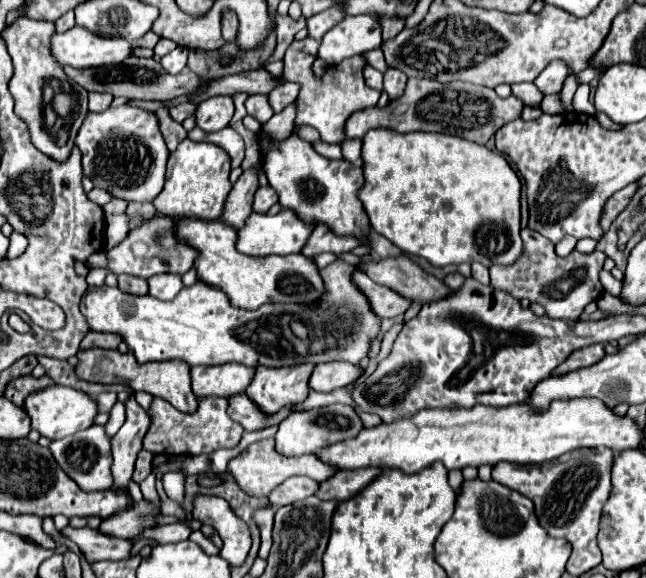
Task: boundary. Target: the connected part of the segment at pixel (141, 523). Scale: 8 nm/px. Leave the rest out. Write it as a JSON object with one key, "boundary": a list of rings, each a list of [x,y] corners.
{"boundary":[[[136,481],[128,483],[128,493],[132,495],[134,505],[124,509],[118,515],[104,519],[102,525],[100,525],[102,533],[116,535],[116,537],[122,537],[122,539],[130,539],[130,537],[136,537],[138,533],[142,533],[142,529],[154,525],[152,515],[156,515],[158,511],[142,499],[142,493],[140,493],[140,487],[138,487]]]}

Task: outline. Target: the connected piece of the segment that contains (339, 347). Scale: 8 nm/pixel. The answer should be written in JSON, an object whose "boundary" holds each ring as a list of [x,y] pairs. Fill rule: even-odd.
{"boundary":[[[336,259],[326,269],[320,269],[324,283],[328,285],[328,297],[320,305],[280,305],[268,303],[256,311],[246,311],[232,307],[228,297],[202,281],[196,281],[190,287],[182,287],[182,291],[172,301],[160,301],[152,295],[130,295],[120,291],[118,287],[88,287],[82,301],[80,311],[84,313],[88,327],[100,333],[120,335],[122,341],[130,347],[130,351],[138,357],[140,363],[148,361],[166,361],[166,359],[182,359],[190,367],[196,365],[222,365],[228,361],[236,361],[248,367],[286,367],[298,363],[324,363],[324,361],[350,361],[360,363],[362,357],[370,353],[370,343],[376,339],[380,329],[380,319],[372,313],[366,297],[352,285],[350,273],[352,265]]]}

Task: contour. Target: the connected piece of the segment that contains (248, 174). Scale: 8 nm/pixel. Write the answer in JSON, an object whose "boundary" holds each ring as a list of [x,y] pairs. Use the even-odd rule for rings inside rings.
{"boundary":[[[258,167],[246,169],[234,183],[232,193],[228,195],[222,219],[230,223],[234,229],[240,229],[244,225],[244,219],[252,213],[252,199],[258,189],[258,173],[260,173]]]}

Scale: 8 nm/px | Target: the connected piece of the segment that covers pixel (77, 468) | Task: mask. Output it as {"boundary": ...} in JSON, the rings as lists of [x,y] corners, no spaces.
{"boundary":[[[92,425],[80,433],[74,433],[72,437],[64,437],[64,439],[56,439],[50,443],[50,451],[56,459],[56,463],[60,465],[60,469],[64,469],[64,473],[76,481],[76,485],[82,491],[104,491],[110,489],[114,485],[114,477],[112,477],[112,453],[110,453],[110,437],[104,431],[104,425]]]}

